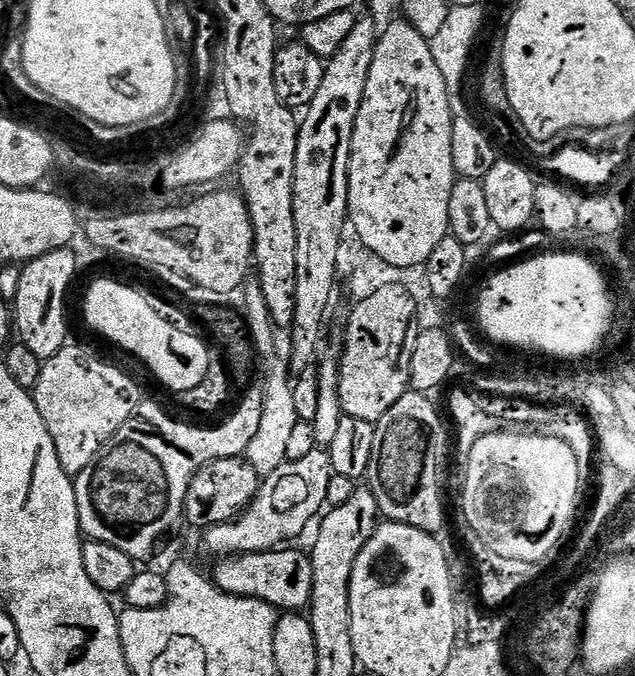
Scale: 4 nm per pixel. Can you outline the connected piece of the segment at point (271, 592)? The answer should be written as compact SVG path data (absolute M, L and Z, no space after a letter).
M280 548L270 552L242 552L239 556L225 556L215 561L216 569L210 572L217 588L231 596L252 596L255 600L265 600L277 610L304 610L312 599L312 558L305 551Z

